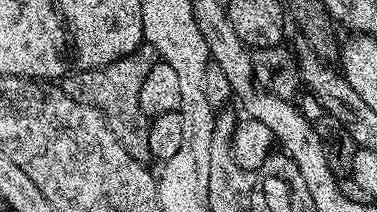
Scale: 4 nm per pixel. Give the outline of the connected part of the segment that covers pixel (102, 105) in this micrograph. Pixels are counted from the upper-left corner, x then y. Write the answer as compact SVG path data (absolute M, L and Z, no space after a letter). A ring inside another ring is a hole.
M142 43L130 56L119 58L102 68L71 72L59 80L59 87L67 94L67 98L100 112L108 122L111 134L115 134L115 138L123 146L123 150L127 150L131 158L142 162L150 159L147 146L150 117L145 116L139 106L139 90L143 87L143 78L147 78L149 67L157 59L155 49L150 44Z

